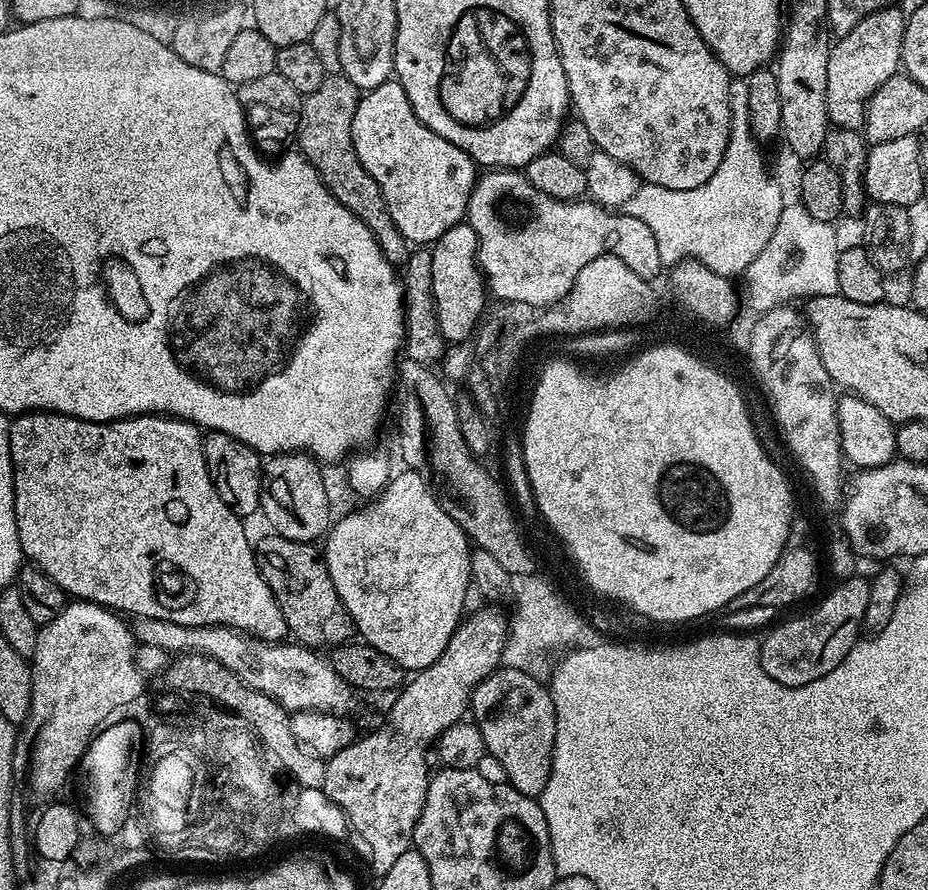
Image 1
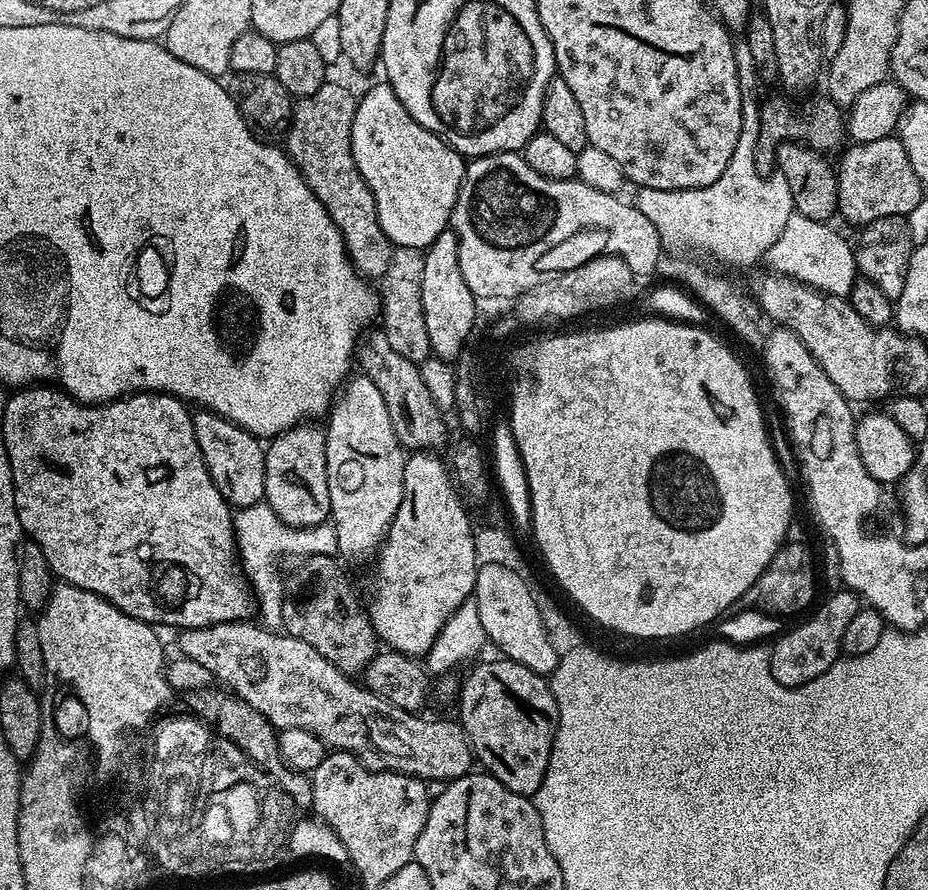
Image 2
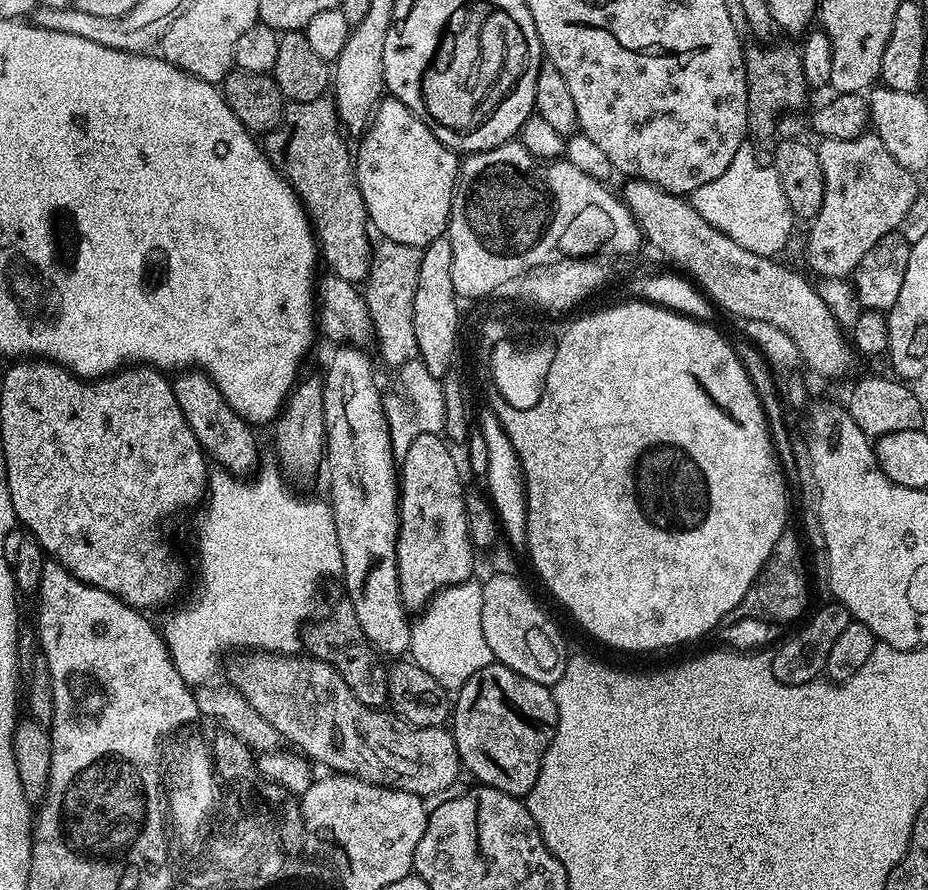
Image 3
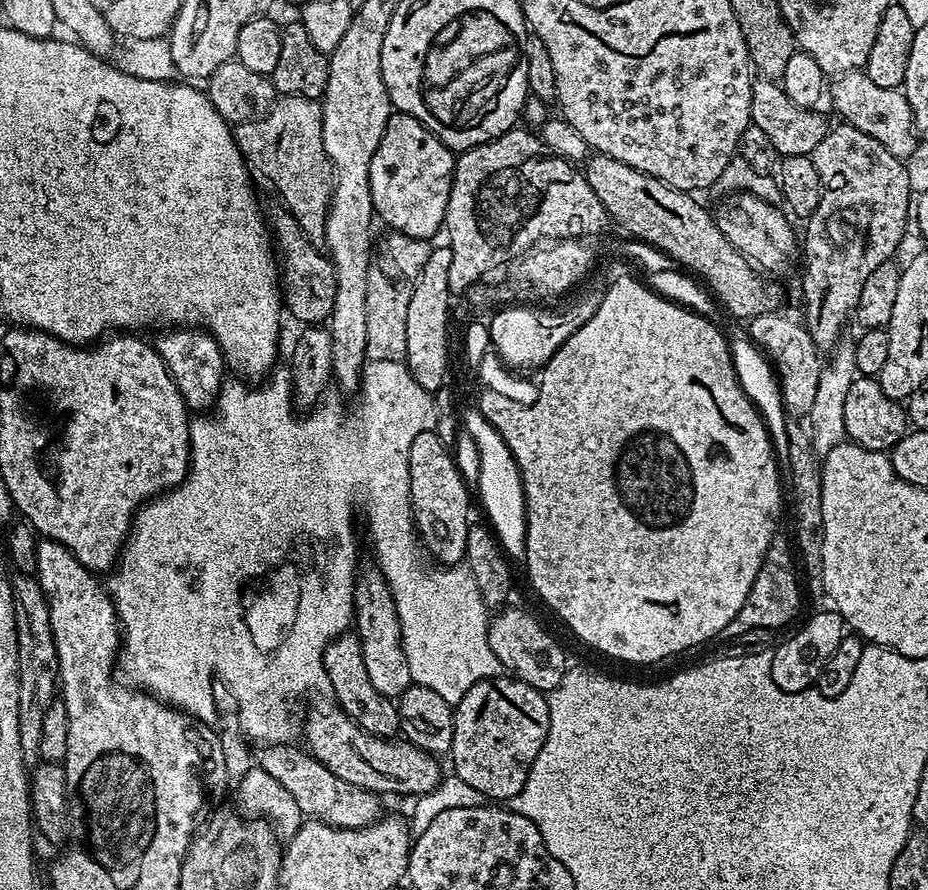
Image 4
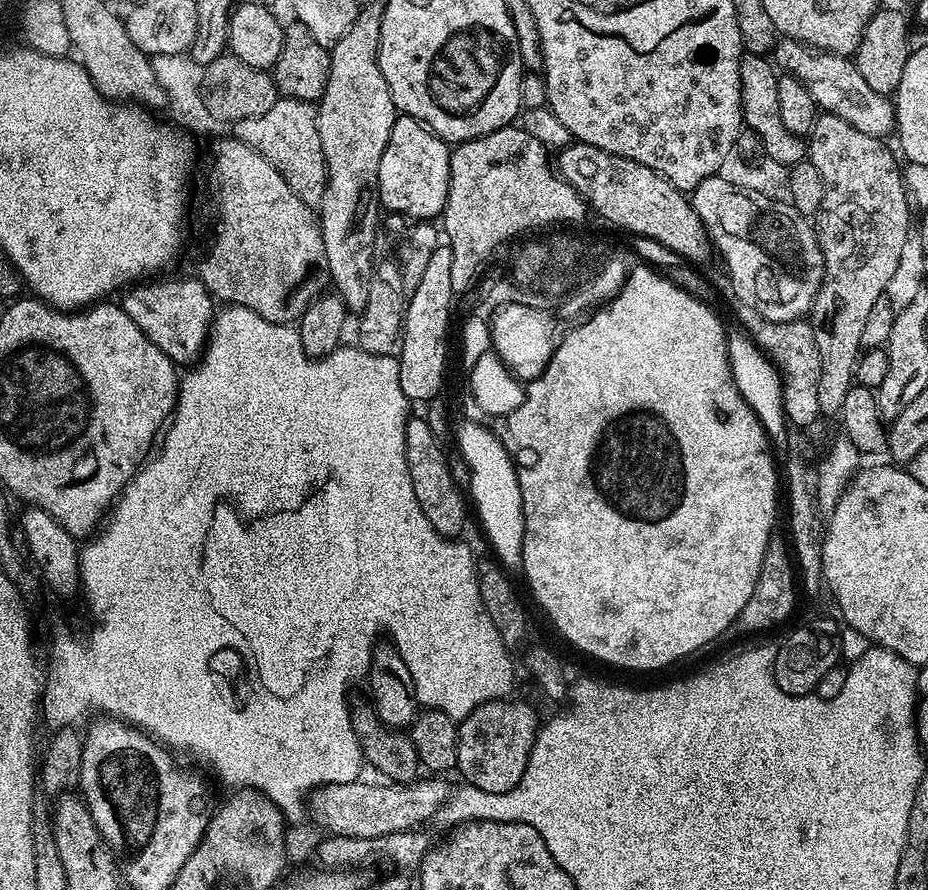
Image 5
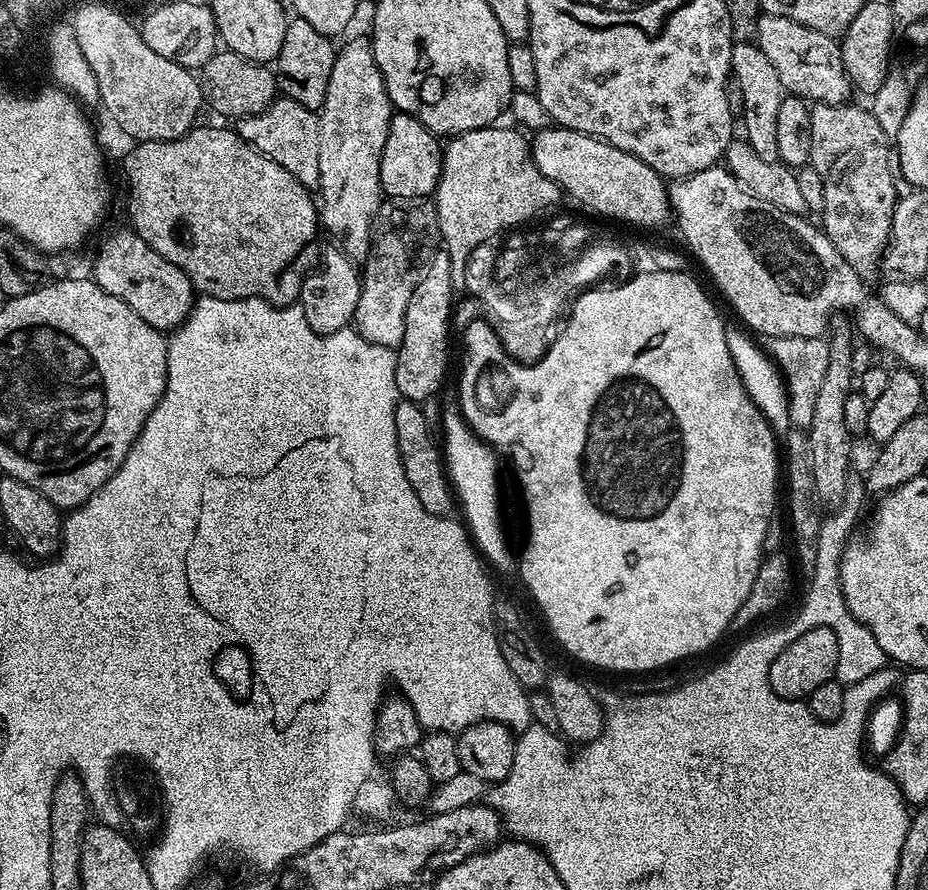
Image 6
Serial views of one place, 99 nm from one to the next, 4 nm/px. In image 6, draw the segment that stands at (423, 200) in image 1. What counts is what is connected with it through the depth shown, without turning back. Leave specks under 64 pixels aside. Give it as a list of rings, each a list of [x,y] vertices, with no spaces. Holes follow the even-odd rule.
[[[396,112],[388,127],[386,146],[382,150],[380,186],[383,195],[393,201],[413,202],[431,197],[440,185],[440,168],[444,165],[442,144],[439,142],[441,143],[437,133],[431,132],[425,124],[418,122],[418,118],[405,112]]]

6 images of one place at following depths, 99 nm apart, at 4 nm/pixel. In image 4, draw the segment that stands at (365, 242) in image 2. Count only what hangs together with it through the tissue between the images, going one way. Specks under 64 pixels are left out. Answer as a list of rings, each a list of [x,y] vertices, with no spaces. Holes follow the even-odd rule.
[[[280,96],[262,118],[235,125],[238,150],[257,173],[261,172],[284,199],[283,207],[298,222],[310,243],[324,244],[334,173],[322,142],[322,103],[301,96]]]

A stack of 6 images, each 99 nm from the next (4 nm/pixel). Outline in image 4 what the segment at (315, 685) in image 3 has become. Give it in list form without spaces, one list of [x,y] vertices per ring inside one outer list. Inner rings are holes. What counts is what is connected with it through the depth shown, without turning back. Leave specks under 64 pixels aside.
[[[339,706],[310,709],[308,717],[305,715],[302,720],[302,740],[303,736],[307,751],[332,774],[371,792],[410,794],[415,798],[432,792],[442,779],[441,761],[432,753],[409,744],[404,738],[372,736]]]

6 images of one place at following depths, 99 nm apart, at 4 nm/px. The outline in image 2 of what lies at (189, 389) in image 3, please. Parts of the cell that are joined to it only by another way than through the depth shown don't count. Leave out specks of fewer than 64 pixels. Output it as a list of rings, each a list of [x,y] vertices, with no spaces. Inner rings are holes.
[[[197,407],[192,412],[192,425],[194,438],[198,438],[198,450],[202,450],[202,458],[206,462],[206,470],[224,501],[236,510],[261,503],[266,490],[266,448],[261,437],[208,408]]]

